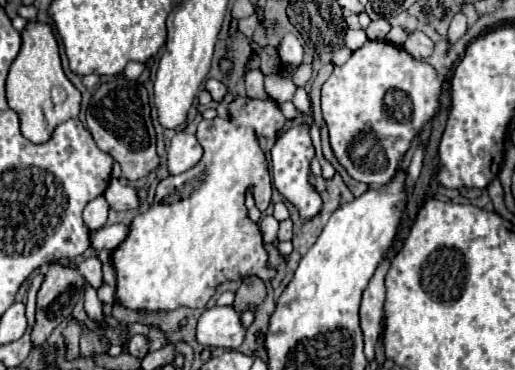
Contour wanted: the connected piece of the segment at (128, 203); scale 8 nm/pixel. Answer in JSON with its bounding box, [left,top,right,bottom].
[104,178,142,211]

